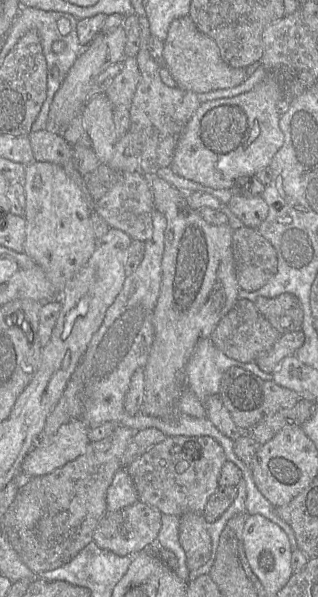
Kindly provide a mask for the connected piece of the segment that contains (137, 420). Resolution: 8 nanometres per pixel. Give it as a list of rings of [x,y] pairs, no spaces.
[[[155,208],[152,212],[152,223],[153,234],[149,240],[144,241],[145,252],[141,264],[133,274],[126,277],[120,293],[117,295],[112,305],[107,309],[101,326],[92,336],[91,341],[89,342],[88,347],[79,363],[82,367],[84,380],[84,412],[82,415],[82,420],[84,420],[90,428],[104,422],[112,422],[116,425],[126,426],[133,431],[139,431],[146,428],[157,428],[163,432],[166,437],[178,435],[213,437],[222,446],[227,460],[233,462],[242,472],[242,478],[245,480],[247,492],[245,502],[246,513],[248,515],[263,515],[267,519],[279,525],[287,534],[293,551],[294,549],[298,548],[294,530],[286,521],[277,515],[275,512],[275,507],[259,491],[254,482],[250,466],[246,465],[234,452],[234,440],[221,433],[207,418],[207,416],[196,418],[187,414],[178,414],[174,415],[172,418],[159,418],[143,414],[140,411],[134,415],[131,415],[127,413],[124,408],[124,400],[129,390],[131,377],[138,368],[144,368],[154,339],[154,326],[152,323],[152,318],[160,293],[162,275],[161,265],[164,254],[164,232],[167,226],[166,218]]]

